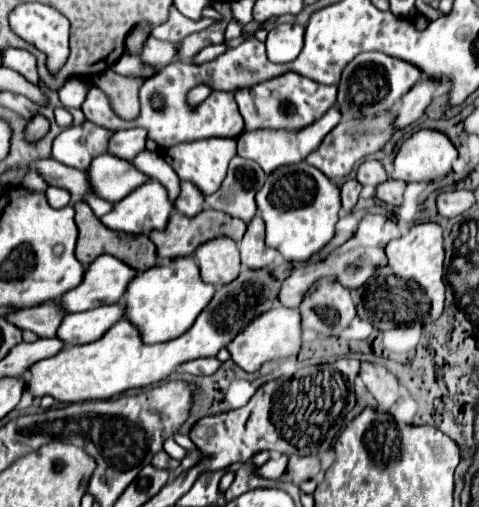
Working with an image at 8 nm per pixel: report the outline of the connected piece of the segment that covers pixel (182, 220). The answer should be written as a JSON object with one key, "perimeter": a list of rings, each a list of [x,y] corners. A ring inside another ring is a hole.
{"perimeter":[[[202,210],[200,214],[196,214],[192,218],[188,218],[180,212],[172,212],[166,230],[162,230],[162,232],[154,230],[150,234],[150,240],[156,244],[156,254],[160,258],[178,258],[178,256],[190,256],[202,242],[212,240],[216,236],[230,236],[234,240],[242,240],[244,232],[246,232],[246,224],[240,218],[232,218],[218,210]]]}

